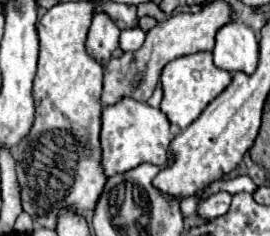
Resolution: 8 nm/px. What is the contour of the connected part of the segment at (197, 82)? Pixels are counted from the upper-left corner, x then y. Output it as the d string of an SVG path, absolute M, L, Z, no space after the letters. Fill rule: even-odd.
M192 53L186 57L178 57L170 61L160 75L160 85L164 89L164 97L160 103L160 111L168 117L168 121L180 129L186 129L204 107L216 99L232 81L232 75L212 63L212 53Z

